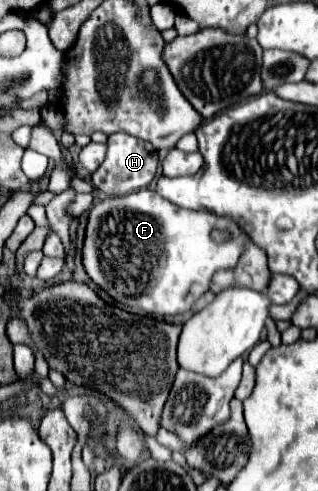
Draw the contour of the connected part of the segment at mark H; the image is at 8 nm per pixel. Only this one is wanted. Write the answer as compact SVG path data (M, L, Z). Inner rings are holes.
M119 132L119 134L109 136L107 156L105 156L103 164L93 172L91 182L105 196L125 196L125 194L131 194L131 192L137 192L137 190L149 186L157 174L157 168L159 168L159 154L149 142L129 136L125 132Z

